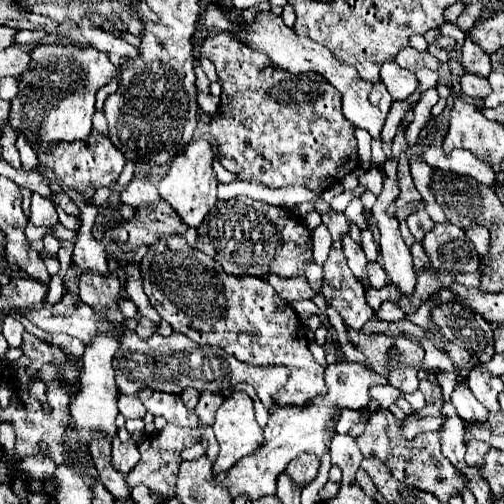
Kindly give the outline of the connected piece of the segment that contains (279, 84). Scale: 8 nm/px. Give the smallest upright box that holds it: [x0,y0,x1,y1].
[202,33,360,195]

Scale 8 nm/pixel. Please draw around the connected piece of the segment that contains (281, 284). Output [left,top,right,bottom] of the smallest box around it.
[266,275,316,303]

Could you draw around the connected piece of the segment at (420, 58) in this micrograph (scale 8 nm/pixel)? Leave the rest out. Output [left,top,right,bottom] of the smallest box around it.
[396,47,439,71]

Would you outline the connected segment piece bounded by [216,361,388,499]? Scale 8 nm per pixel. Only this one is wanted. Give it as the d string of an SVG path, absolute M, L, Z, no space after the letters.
M334 363L326 367L326 395L318 395L314 403L306 407L274 407L264 427L264 443L258 451L242 457L232 469L216 475L218 483L226 485L232 497L248 493L250 499L262 499L266 495L276 495L276 479L286 469L286 465L304 453L314 453L318 459L328 451L330 431L344 409L364 409L370 403L370 389L376 385L388 385L386 377L376 377L364 363Z

